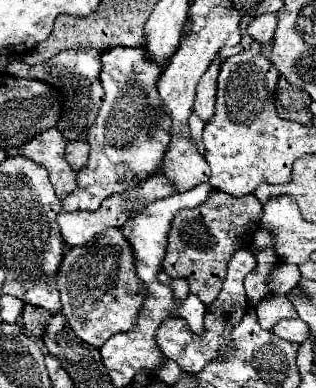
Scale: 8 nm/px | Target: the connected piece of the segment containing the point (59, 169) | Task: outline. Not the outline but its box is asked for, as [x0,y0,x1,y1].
[18,127,76,199]

